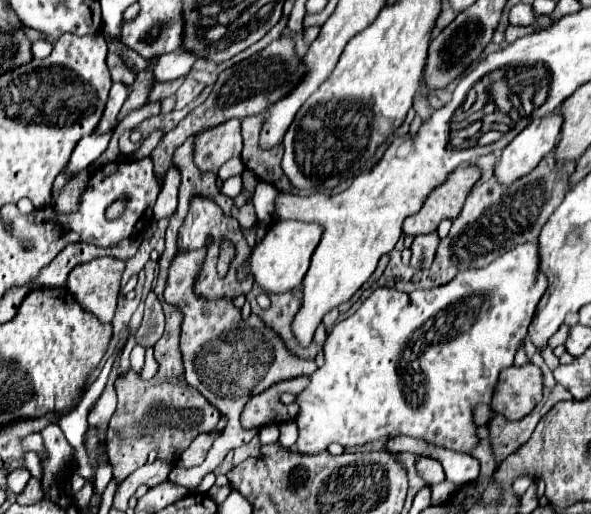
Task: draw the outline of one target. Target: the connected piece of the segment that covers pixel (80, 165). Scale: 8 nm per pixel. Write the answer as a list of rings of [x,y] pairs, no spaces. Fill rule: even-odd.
[[[108,130],[108,132],[102,132],[102,134],[90,134],[90,136],[82,138],[78,142],[78,146],[74,148],[74,154],[72,154],[68,166],[56,176],[54,186],[52,186],[52,194],[58,194],[72,176],[86,170],[92,162],[96,162],[104,154],[104,150],[108,148],[112,134],[114,134],[114,130]]]

